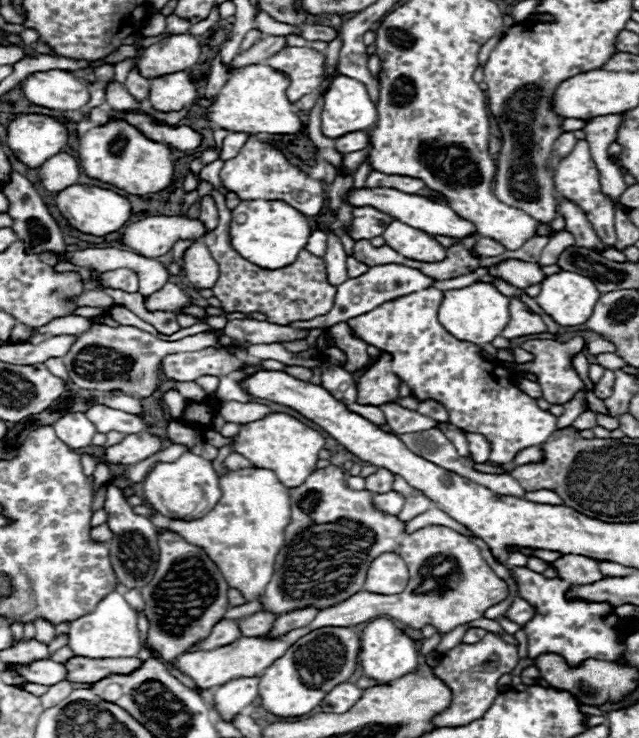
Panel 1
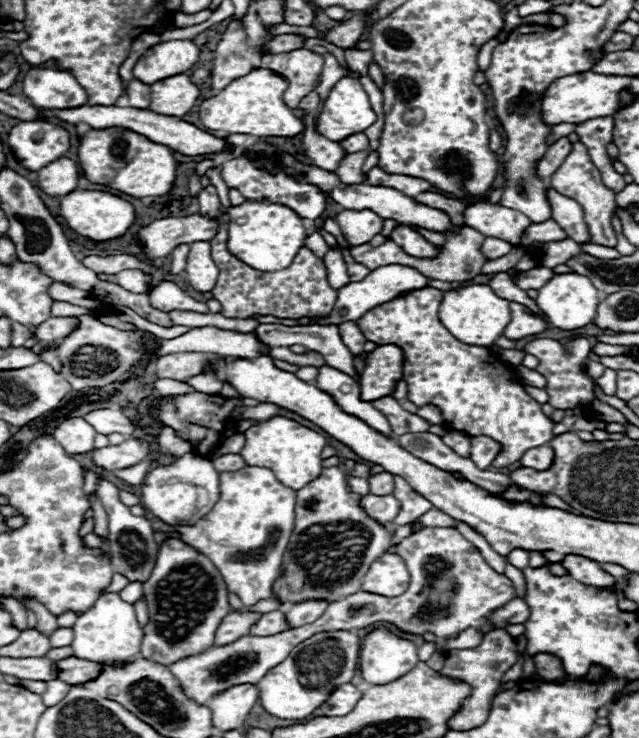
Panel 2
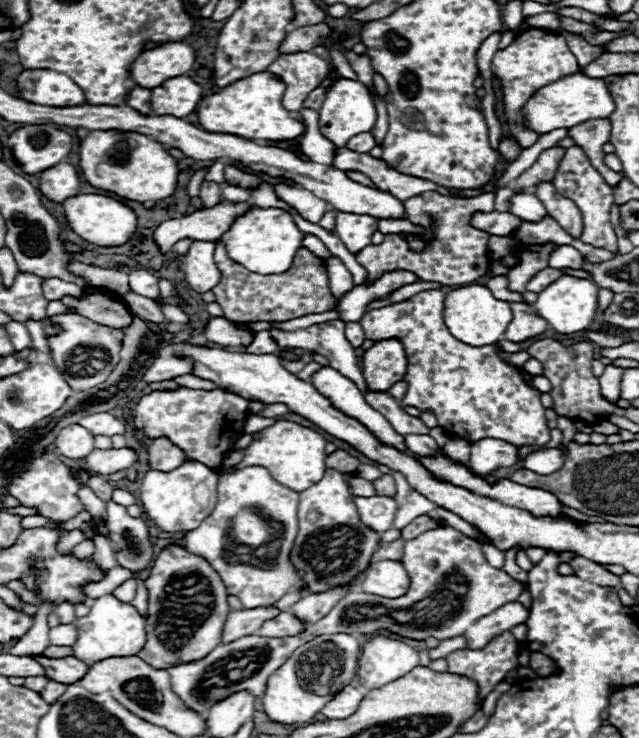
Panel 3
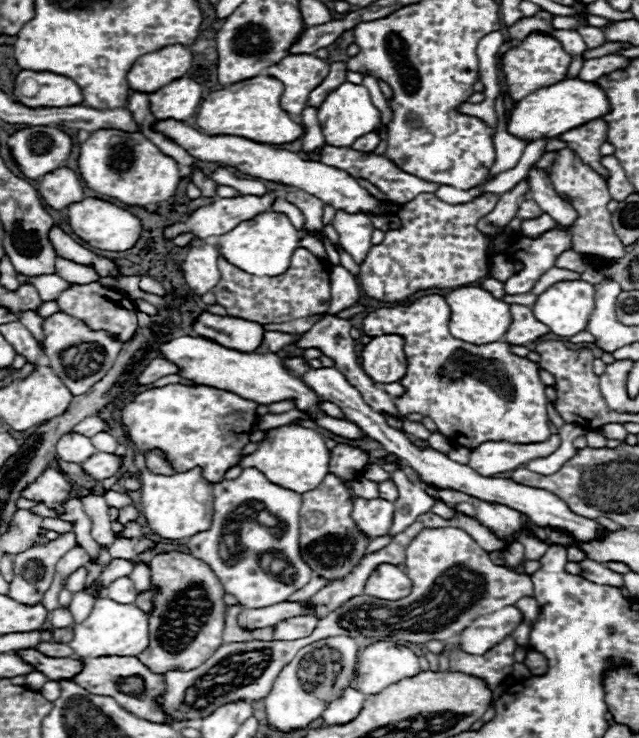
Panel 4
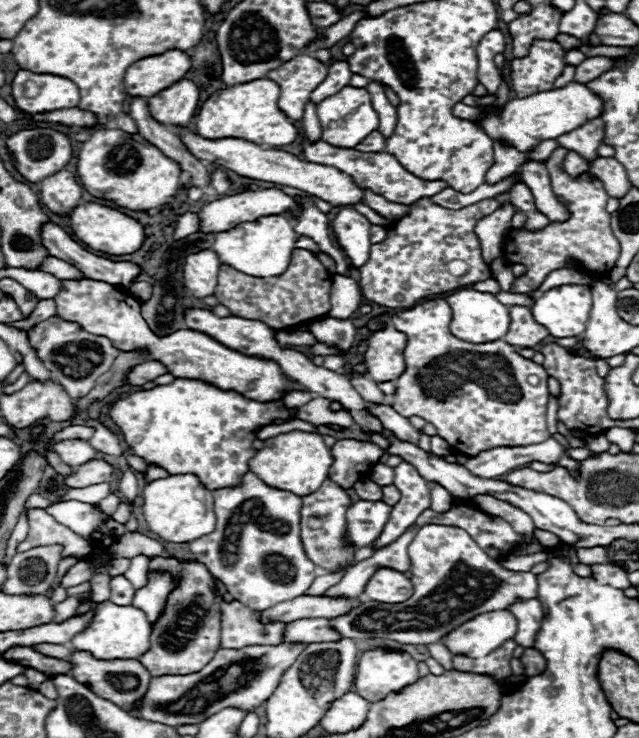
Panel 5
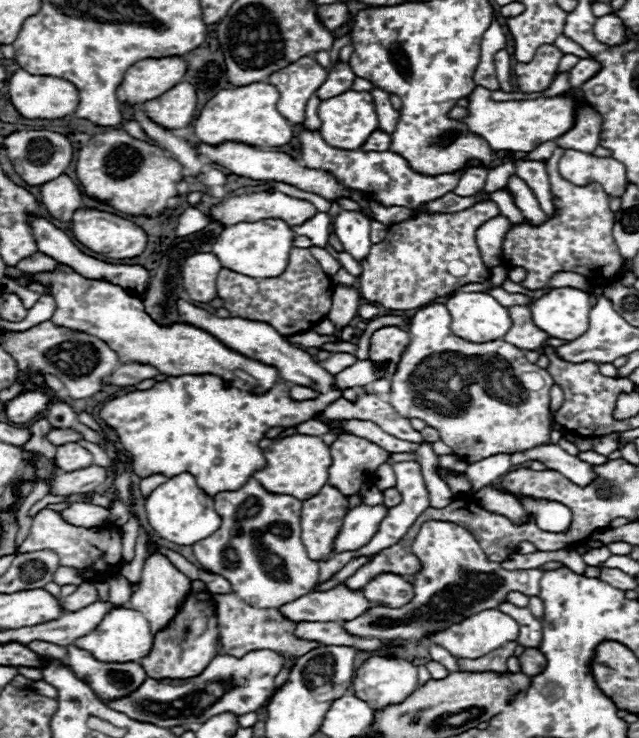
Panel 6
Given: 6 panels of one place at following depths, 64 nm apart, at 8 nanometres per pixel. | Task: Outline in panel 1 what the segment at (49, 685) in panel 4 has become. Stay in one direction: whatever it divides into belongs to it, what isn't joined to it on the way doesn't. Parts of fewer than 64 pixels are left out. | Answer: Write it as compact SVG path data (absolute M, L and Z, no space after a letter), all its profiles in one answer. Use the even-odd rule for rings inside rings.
M64 680L64 682L60 682L60 684L48 686L48 692L40 696L42 706L44 706L44 708L54 706L54 704L62 702L62 700L64 700L64 698L66 698L70 692L72 692L72 684L70 684L70 682L66 682L66 680Z

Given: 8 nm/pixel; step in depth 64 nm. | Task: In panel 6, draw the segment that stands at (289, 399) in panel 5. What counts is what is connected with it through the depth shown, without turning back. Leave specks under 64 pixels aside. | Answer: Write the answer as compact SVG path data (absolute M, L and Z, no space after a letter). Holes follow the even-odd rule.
M292 386L292 388L290 388L290 394L292 394L292 398L296 398L296 400L310 400L310 398L316 398L316 396L318 396L318 392L314 392L314 390L308 388L308 386Z

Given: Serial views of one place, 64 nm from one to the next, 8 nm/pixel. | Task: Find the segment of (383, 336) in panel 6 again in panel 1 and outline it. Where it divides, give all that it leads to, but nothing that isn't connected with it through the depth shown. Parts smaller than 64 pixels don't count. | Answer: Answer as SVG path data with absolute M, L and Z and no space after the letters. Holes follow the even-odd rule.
M380 352L380 356L358 378L358 402L380 406L398 398L398 384L402 380L392 370L392 354Z

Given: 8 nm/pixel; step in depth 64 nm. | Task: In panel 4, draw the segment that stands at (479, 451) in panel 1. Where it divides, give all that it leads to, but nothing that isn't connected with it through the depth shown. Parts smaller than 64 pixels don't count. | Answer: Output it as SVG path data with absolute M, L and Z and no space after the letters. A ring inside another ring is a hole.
M550 436L550 440L542 444L528 444L528 446L514 446L514 444L480 444L474 452L470 452L468 466L482 474L494 476L498 472L514 470L534 458L546 458L554 454L560 446L560 436Z

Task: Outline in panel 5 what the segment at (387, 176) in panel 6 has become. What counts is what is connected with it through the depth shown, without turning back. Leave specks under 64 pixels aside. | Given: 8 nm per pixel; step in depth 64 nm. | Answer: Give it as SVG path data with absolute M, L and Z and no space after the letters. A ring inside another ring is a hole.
M304 138L304 160L312 162L312 164L332 166L332 168L348 174L354 180L354 184L358 184L360 188L368 188L374 194L380 194L382 198L386 198L388 202L396 202L396 204L404 204L404 206L410 206L426 196L432 198L438 192L442 192L444 188L448 188L448 184L444 180L422 180L422 178L414 176L388 152L358 152L354 148L350 148L350 150L334 148L330 144L326 144L324 140L310 142L308 138Z

